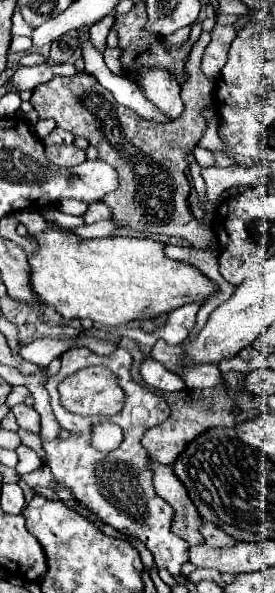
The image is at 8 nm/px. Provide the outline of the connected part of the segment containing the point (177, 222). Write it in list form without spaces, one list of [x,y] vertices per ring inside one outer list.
[[[202,32],[200,40],[190,52],[190,60],[186,62],[188,82],[182,86],[186,92],[184,112],[178,120],[172,122],[148,122],[146,118],[140,118],[134,110],[120,106],[112,98],[110,90],[104,90],[94,76],[84,72],[70,78],[56,76],[50,82],[40,84],[30,98],[40,118],[52,118],[60,128],[72,132],[74,136],[86,138],[92,146],[96,146],[98,158],[114,166],[120,178],[120,186],[100,200],[110,206],[112,220],[130,230],[184,238],[194,248],[202,248],[214,240],[212,228],[198,224],[190,212],[190,186],[184,174],[188,166],[186,152],[194,150],[196,142],[202,138],[206,122],[200,114],[200,108],[214,102],[214,80],[206,78],[200,70],[200,60],[208,42],[210,32]]]

